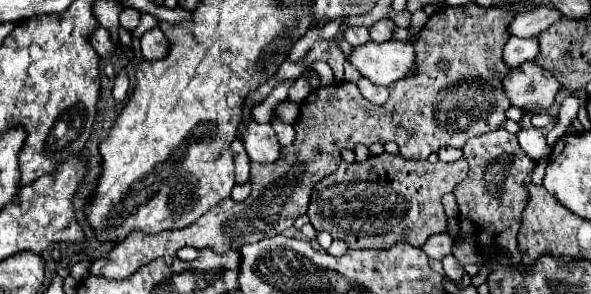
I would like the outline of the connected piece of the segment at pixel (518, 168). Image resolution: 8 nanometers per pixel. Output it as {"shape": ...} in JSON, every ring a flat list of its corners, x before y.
{"shape":[[499,128,495,132,469,138,463,146,463,158,469,162,469,176,455,186,453,194,459,206,461,232,455,238,453,254,467,264,493,264,497,254,509,252,509,262,513,266,521,264,521,252,517,246,517,234,521,226,521,212,527,206,529,194,525,182,535,168,535,162,521,152,517,136]]}

